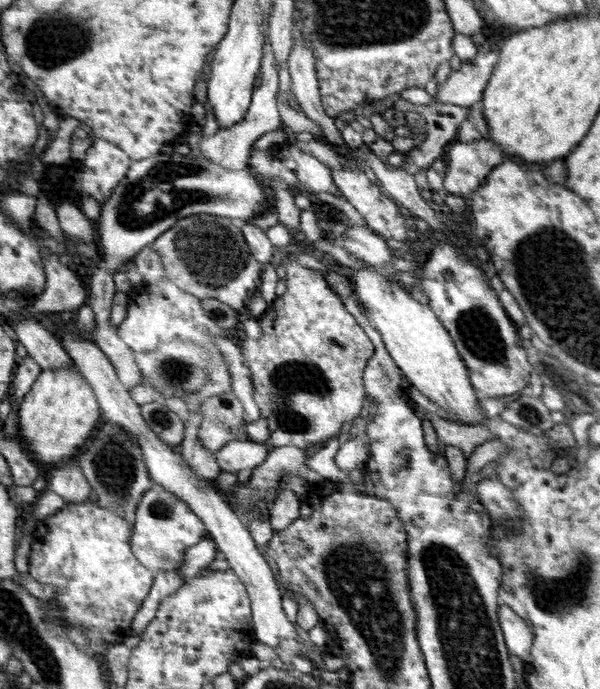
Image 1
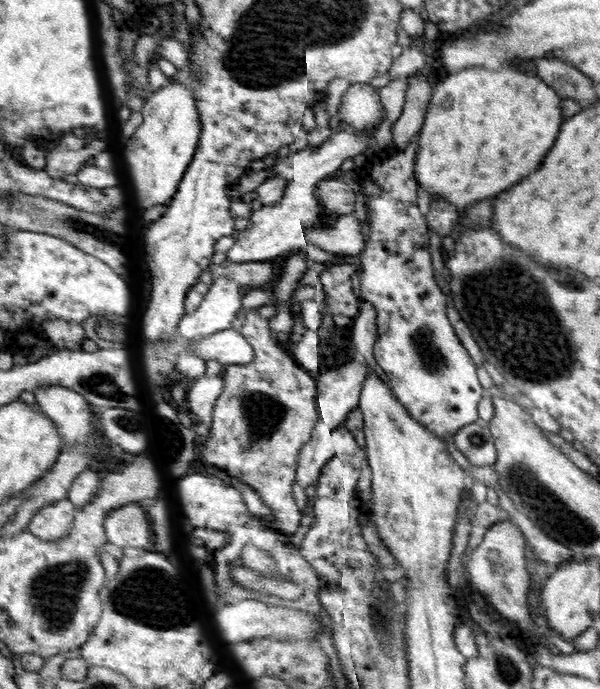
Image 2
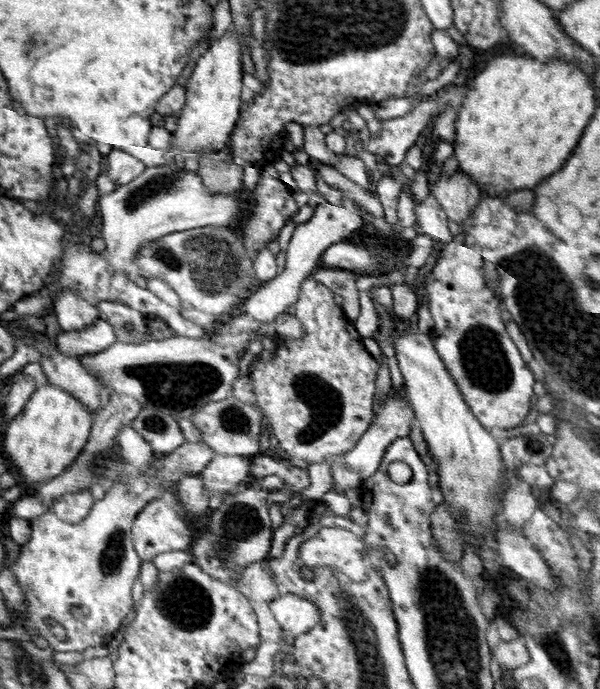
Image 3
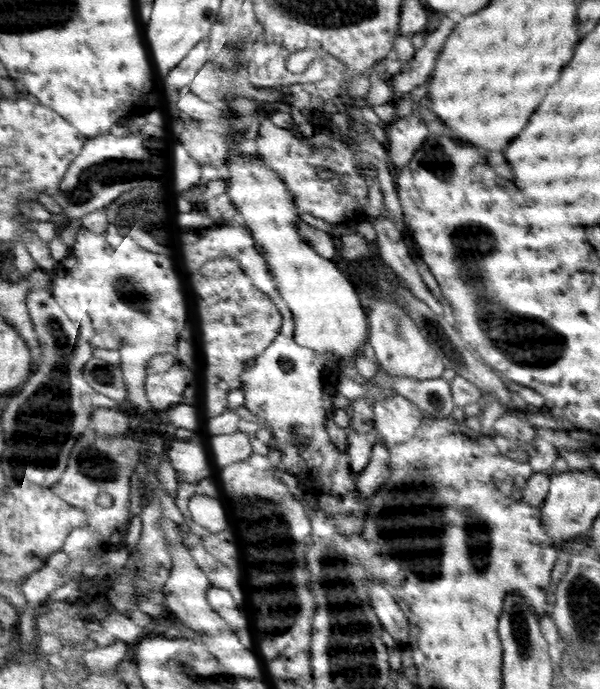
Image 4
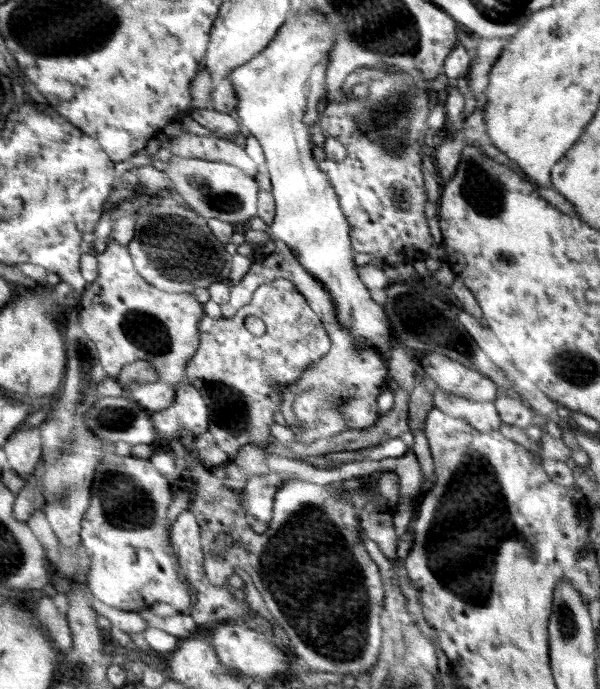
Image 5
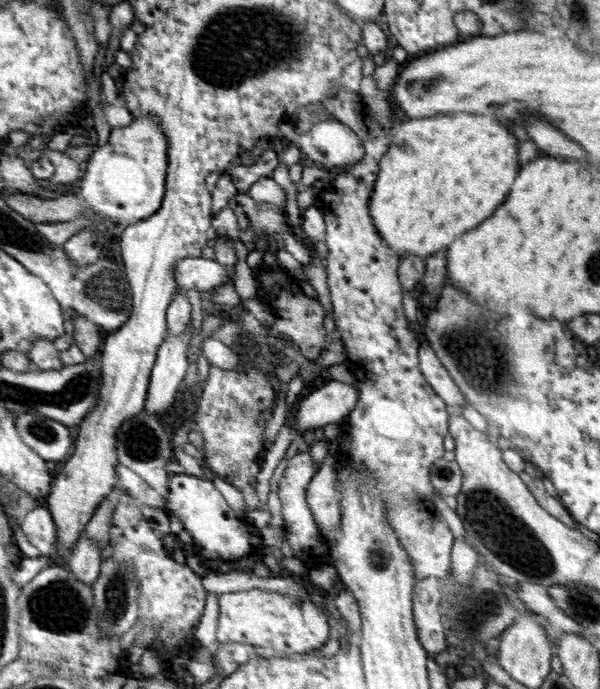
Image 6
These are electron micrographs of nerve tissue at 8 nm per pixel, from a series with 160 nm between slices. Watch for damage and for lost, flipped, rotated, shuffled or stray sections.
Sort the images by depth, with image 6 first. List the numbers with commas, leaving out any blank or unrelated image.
6, 2, 3, 1, 4, 5

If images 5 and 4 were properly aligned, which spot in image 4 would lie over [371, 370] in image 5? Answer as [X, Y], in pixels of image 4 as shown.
[326, 338]

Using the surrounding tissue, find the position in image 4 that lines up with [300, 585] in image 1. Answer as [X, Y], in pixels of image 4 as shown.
[218, 554]

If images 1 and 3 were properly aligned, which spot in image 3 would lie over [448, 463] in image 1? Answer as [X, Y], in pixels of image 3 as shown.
[446, 483]

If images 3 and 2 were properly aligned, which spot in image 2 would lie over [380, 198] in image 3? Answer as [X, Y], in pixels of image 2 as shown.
[351, 195]

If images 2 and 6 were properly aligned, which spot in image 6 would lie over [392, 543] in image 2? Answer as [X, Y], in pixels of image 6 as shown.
[358, 574]

